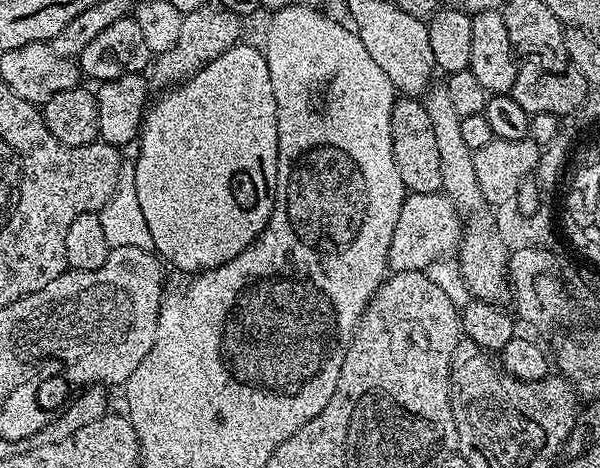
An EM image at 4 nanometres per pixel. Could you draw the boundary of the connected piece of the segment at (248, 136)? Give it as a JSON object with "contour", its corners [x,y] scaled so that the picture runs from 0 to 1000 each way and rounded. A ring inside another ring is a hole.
{"contour":[[[400,92],[390,96],[382,109],[375,109],[368,118],[362,118],[362,126],[355,126],[355,135],[348,135],[328,160],[322,160],[315,171],[307,173],[297,186],[287,188],[265,218],[253,222],[247,231],[240,252],[238,271],[235,278],[235,291],[230,295],[228,312],[232,310],[232,338],[222,344],[225,357],[225,397],[228,400],[228,434],[235,434],[235,459],[242,459],[242,476],[248,485],[248,502],[255,502],[255,519],[258,521],[257,538],[263,543],[273,560],[293,566],[298,575],[307,575],[312,588],[323,588],[340,575],[358,575],[363,566],[373,566],[382,562],[382,553],[388,553],[395,545],[402,545],[402,536],[408,536],[408,528],[415,528],[425,517],[433,502],[438,498],[440,485],[448,476],[448,459],[455,451],[458,440],[458,385],[462,382],[462,220],[455,212],[455,169],[448,169],[448,135],[445,132],[443,111],[437,103],[423,105],[418,96],[410,96],[410,92]]]}

